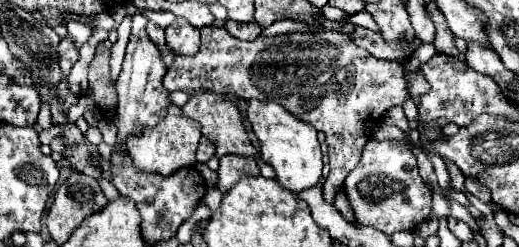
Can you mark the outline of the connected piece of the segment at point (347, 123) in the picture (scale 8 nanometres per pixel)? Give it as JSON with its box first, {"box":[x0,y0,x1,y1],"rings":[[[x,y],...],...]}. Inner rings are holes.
{"box":[163,27,409,204],"rings":[[[203,27],[201,29],[201,49],[195,57],[175,55],[175,63],[167,69],[163,79],[167,91],[187,91],[191,95],[199,93],[219,93],[233,95],[241,99],[259,99],[275,101],[283,105],[299,121],[311,123],[317,131],[325,133],[329,147],[329,167],[331,173],[323,185],[325,201],[333,204],[335,189],[345,181],[347,173],[355,169],[361,161],[361,151],[370,139],[373,125],[381,115],[395,107],[403,105],[409,99],[407,81],[403,79],[403,67],[399,61],[381,61],[375,59],[367,49],[357,47],[347,35],[335,31],[317,31],[317,33],[283,33],[277,37],[257,37],[255,41],[241,41],[229,35],[223,27]]]}

